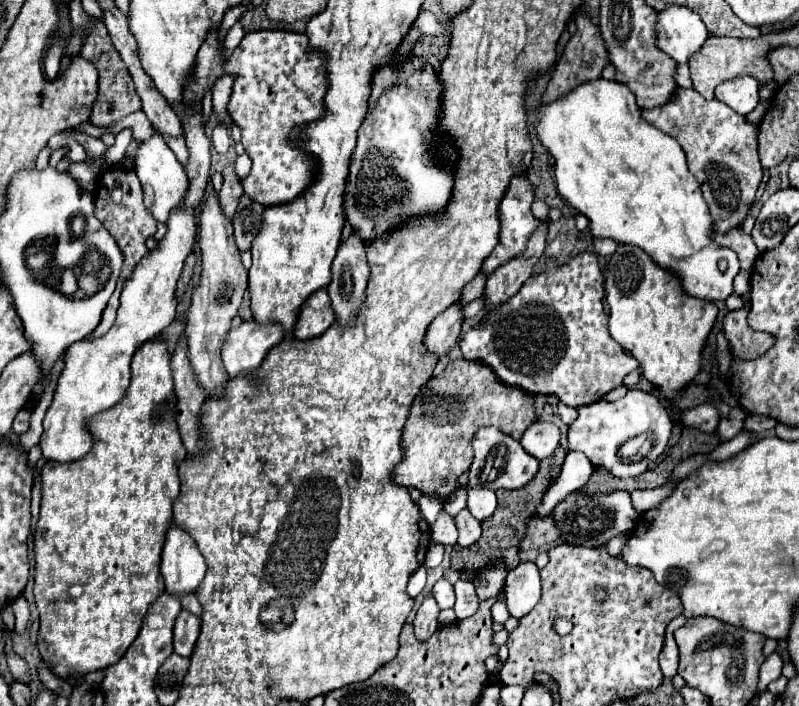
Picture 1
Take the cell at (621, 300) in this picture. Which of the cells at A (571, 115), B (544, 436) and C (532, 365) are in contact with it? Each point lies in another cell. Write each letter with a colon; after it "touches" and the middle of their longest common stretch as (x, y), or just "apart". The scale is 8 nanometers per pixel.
A: touches (667, 269)
B: apart
C: touches (608, 321)

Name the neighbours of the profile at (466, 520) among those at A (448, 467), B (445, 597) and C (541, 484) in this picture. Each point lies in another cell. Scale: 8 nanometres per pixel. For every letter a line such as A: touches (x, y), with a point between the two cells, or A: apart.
A: apart
B: apart
C: touches (477, 540)

